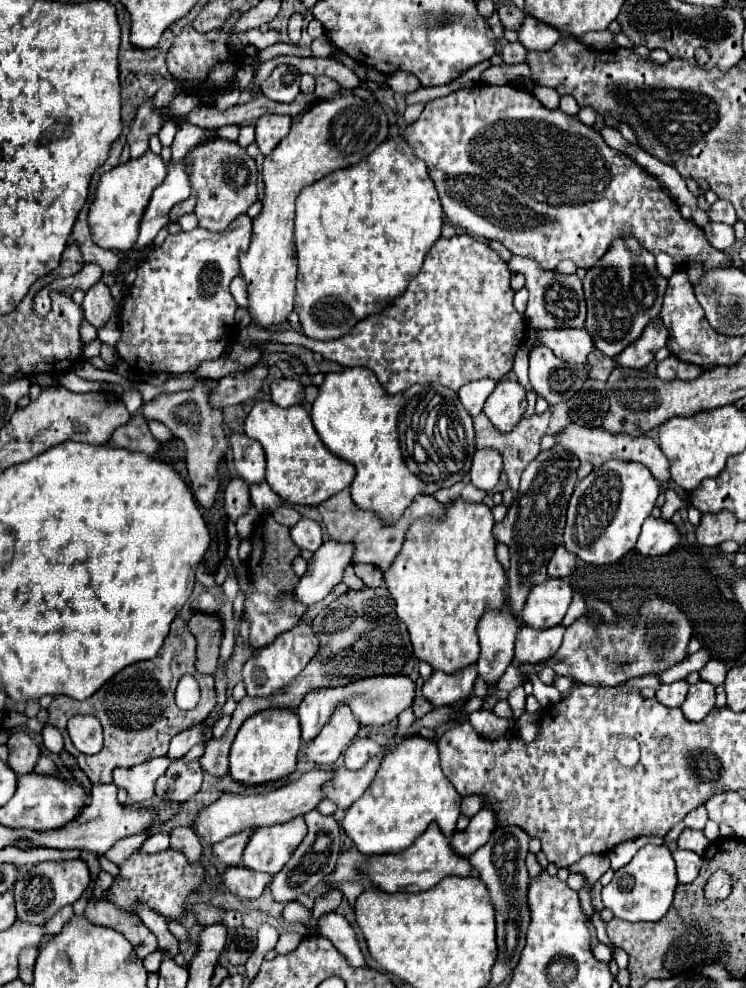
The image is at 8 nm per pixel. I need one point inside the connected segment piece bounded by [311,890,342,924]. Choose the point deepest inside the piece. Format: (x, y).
(323, 904)

